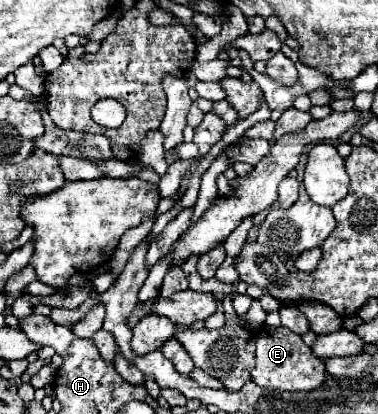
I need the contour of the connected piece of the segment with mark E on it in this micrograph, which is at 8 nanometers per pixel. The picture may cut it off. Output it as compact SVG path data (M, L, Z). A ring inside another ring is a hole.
M264 326L256 336L256 368L250 374L258 386L264 386L270 390L308 392L318 388L324 382L326 368L324 368L324 362L312 354L312 350L302 342L298 334L290 332L284 326L278 326L278 328Z

